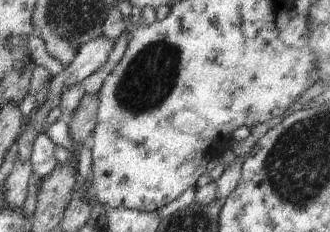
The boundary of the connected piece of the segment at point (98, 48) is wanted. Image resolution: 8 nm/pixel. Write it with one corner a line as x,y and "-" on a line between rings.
101,36
80,45
72,63
65,67
59,75
53,77
46,101
32,111
27,119
38,131
38,134
41,134
42,125
44,125
48,114
60,105
62,93
66,91
66,87
70,87
74,83
80,84
86,77
90,77
100,67
103,67
113,50
114,42
108,37

